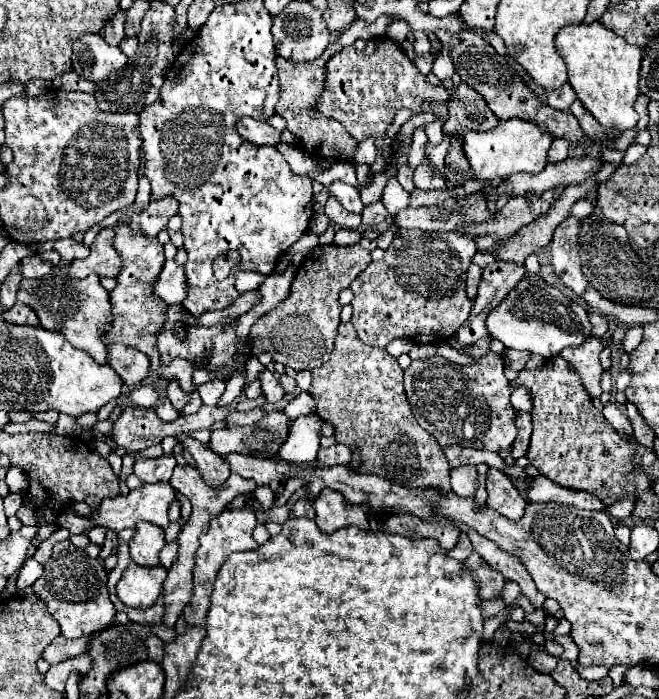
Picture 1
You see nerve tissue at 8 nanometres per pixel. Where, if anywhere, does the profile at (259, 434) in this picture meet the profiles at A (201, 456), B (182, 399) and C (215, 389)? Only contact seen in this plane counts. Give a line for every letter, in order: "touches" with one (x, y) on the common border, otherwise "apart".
A: touches (214, 451)
B: apart
C: apart

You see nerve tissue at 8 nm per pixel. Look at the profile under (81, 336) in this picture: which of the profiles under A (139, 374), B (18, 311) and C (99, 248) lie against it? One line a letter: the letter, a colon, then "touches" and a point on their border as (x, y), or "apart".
A: touches (106, 353)
B: touches (31, 309)
C: touches (82, 277)

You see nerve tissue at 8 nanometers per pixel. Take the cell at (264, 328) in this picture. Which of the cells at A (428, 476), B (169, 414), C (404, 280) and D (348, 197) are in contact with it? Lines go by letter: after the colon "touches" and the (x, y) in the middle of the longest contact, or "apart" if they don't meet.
A: touches (331, 350)
B: apart
C: touches (359, 272)
D: apart

